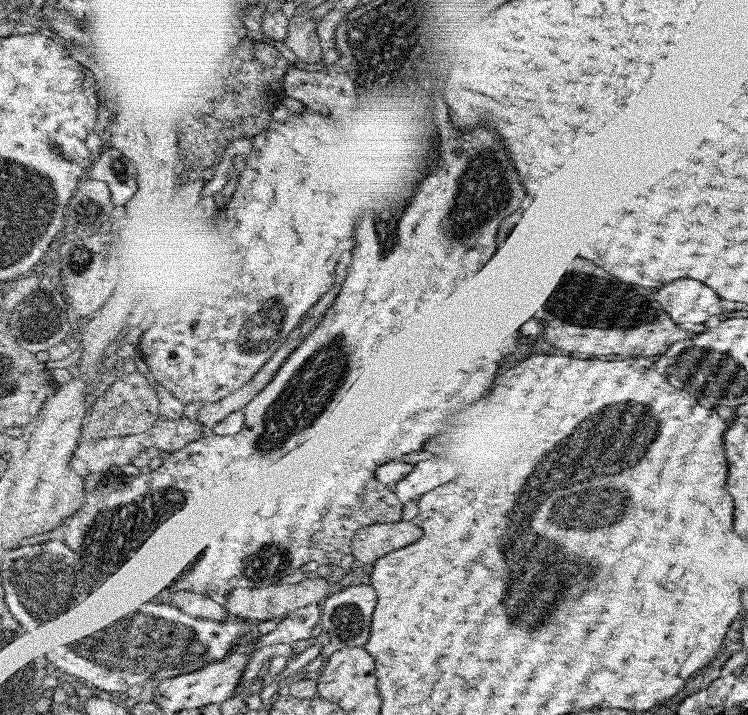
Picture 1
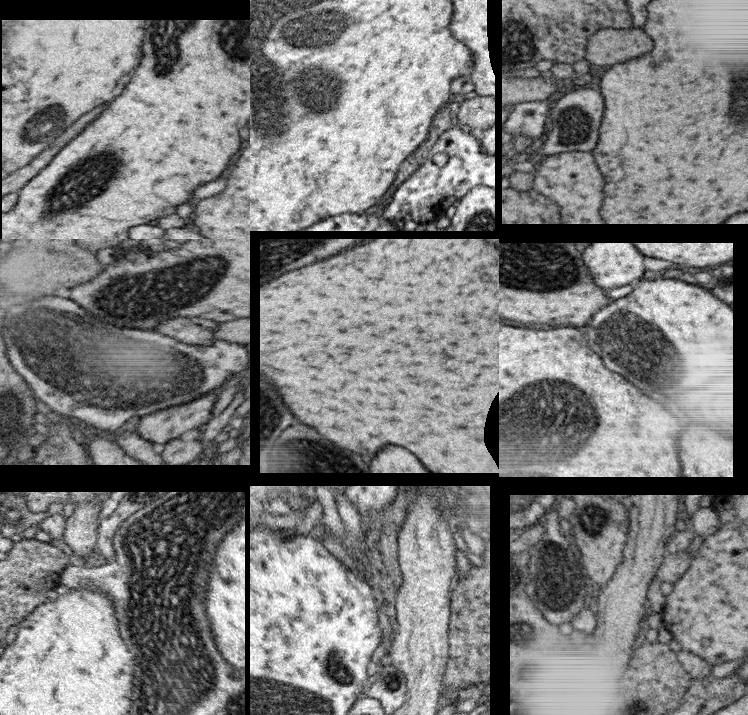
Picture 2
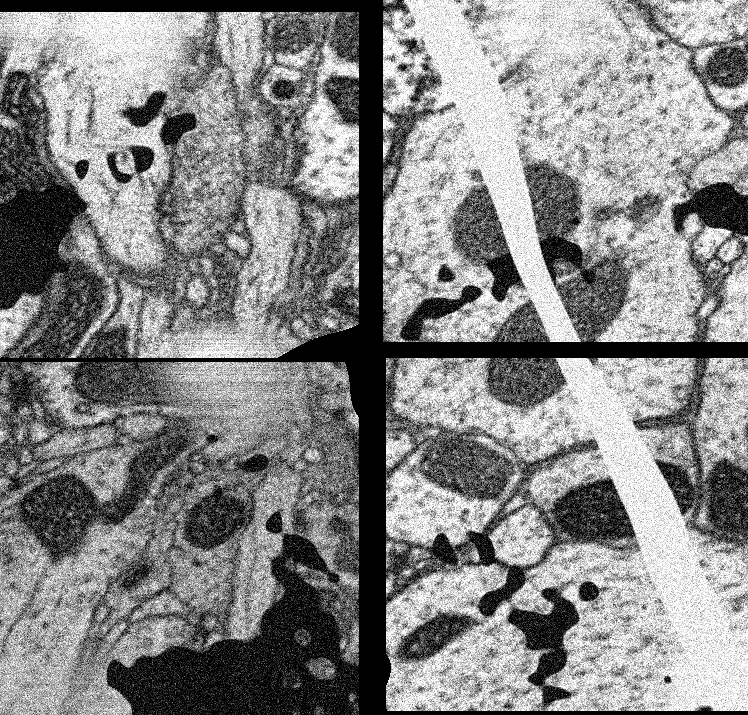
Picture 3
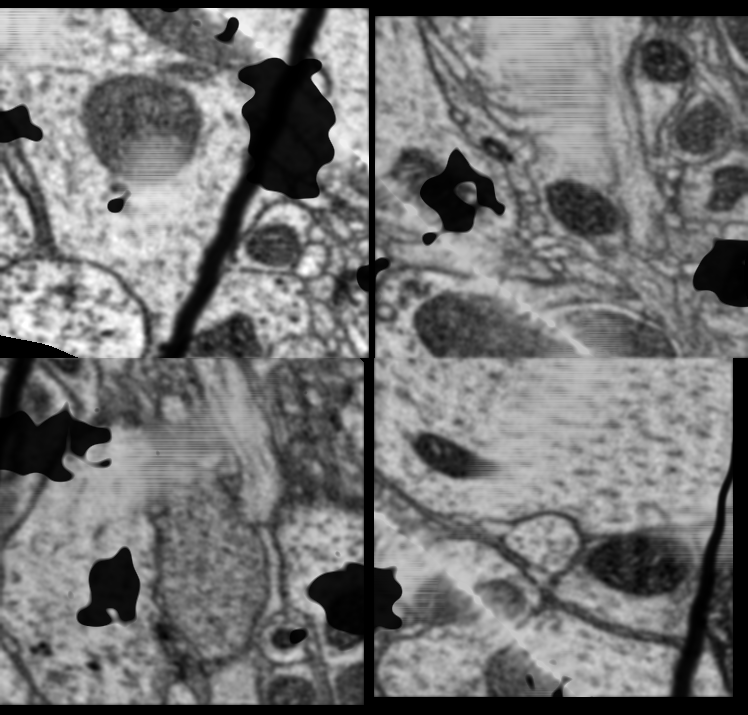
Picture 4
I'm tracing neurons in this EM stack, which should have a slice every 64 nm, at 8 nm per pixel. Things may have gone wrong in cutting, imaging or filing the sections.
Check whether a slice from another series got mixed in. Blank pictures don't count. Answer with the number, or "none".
none

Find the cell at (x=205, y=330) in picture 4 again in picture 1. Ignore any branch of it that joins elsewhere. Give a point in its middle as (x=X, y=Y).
(x=350, y=677)

